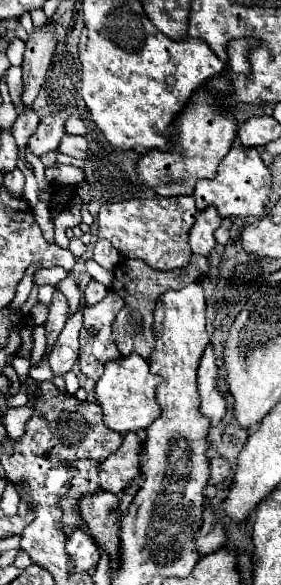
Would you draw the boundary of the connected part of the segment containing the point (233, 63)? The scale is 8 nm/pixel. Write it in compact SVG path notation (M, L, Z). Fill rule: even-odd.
M258 38L228 42L228 62L224 74L200 86L186 108L176 116L170 150L148 150L142 158L138 158L138 178L142 178L142 184L152 188L158 196L192 194L196 180L216 176L216 168L224 154L232 148L238 130L236 108L224 108L222 100L234 96L234 80L238 76L250 76L250 52L256 46L260 46Z

